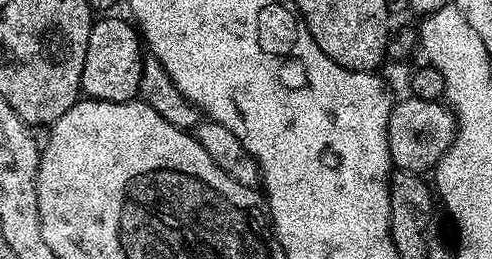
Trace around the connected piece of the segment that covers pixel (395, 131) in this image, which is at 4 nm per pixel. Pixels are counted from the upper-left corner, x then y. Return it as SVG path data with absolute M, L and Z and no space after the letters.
M407 96L407 101L399 100L388 119L388 147L390 160L399 170L419 175L433 170L438 160L448 151L458 130L454 112L441 100L429 101L416 96Z

